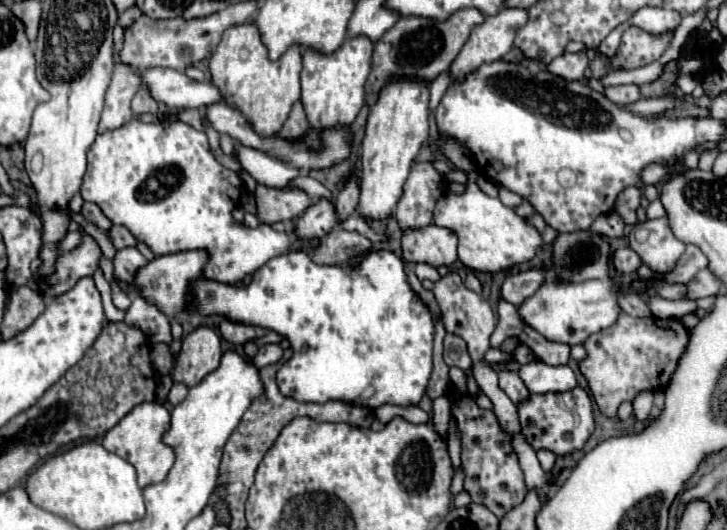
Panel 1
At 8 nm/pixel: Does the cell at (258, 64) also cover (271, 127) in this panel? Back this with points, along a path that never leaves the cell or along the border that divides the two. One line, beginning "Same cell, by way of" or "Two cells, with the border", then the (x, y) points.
Same cell, by way of (269, 96)

